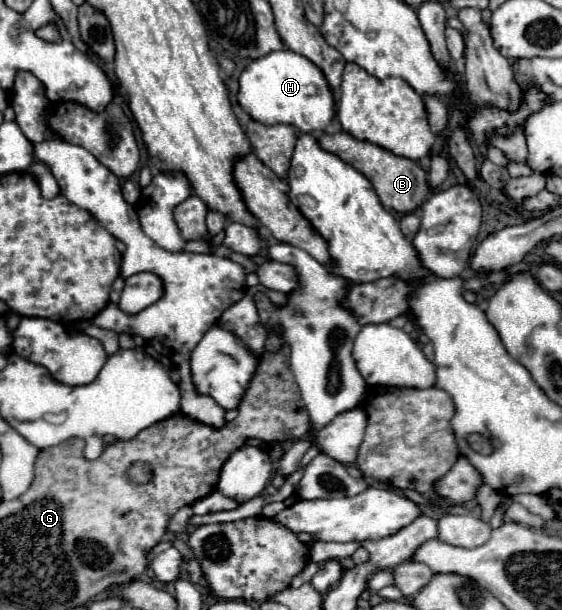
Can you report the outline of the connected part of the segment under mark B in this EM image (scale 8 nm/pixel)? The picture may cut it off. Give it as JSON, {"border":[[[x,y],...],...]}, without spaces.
{"border":[[[325,133],[319,139],[319,145],[325,151],[329,151],[329,153],[337,155],[339,159],[343,159],[345,163],[349,163],[351,167],[355,167],[361,175],[365,175],[371,181],[371,185],[373,185],[373,189],[375,189],[375,193],[381,199],[385,209],[393,209],[397,213],[413,213],[415,209],[419,209],[423,205],[423,201],[431,193],[427,175],[417,161],[397,157],[383,147],[377,147],[373,143],[367,143],[367,141],[357,141],[347,133],[335,133],[335,135]]]}

